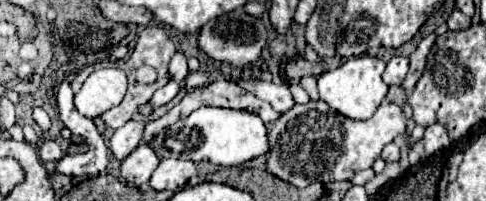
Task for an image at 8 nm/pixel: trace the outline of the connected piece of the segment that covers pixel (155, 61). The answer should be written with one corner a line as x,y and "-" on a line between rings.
147,26
147,28
139,34
137,46
131,50
131,54
129,54
127,58
123,58
123,60
117,62
117,66
127,74
129,88
127,88
127,94
125,94
123,102
101,116
107,127
116,130
125,124
125,120
126,122
133,120
133,116
139,112
139,108
151,102
153,92
159,90
159,88
163,88
163,86
171,80
171,76
169,76
169,72
167,72
167,64
169,64
169,60
171,60
171,56
173,56
175,52
177,52
177,48
175,48
175,44
169,40
169,36
167,36
167,32
163,30
163,26

